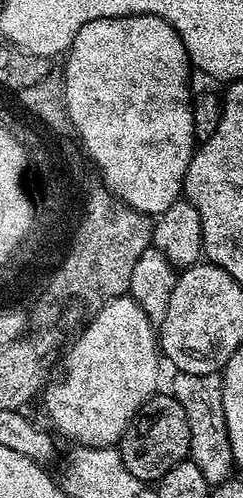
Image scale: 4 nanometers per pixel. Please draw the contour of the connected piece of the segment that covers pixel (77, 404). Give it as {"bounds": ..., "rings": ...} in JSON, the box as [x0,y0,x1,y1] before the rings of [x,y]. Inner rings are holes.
{"bounds":[42,297,162,447],"rings":[[[131,297],[111,299],[67,348],[63,361],[64,376],[56,384],[53,382],[42,395],[44,407],[48,410],[53,425],[62,434],[69,435],[76,445],[112,447],[119,444],[122,433],[130,425],[136,410],[158,391],[156,382],[160,379],[162,355],[158,350],[157,330],[148,314]]]}

